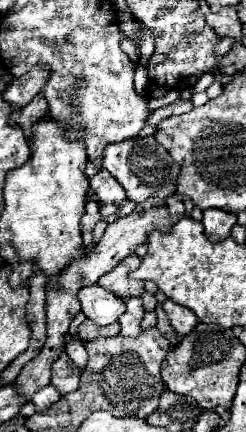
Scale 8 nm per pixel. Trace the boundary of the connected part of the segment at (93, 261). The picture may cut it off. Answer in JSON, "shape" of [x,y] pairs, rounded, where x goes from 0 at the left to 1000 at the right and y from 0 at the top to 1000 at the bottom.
{"shape":[[[691,454],[691,458],[667,458],[667,463],[602,458],[577,472],[561,472],[537,495],[520,495],[504,505],[480,505],[472,514],[439,519],[439,528],[431,528],[423,546],[407,551],[407,560],[374,565],[374,574],[350,579],[341,593],[293,602],[293,611],[276,611],[276,620],[252,634],[228,634],[228,639],[195,644],[195,657],[187,657],[187,759],[195,759],[187,792],[179,792],[171,810],[154,815],[154,824],[89,852],[89,861],[65,880],[65,894],[106,917],[106,926],[122,926],[122,917],[146,903],[203,889],[203,847],[236,829],[244,810],[260,806],[260,778],[276,773],[276,755],[285,755],[293,736],[325,722],[325,699],[309,690],[309,676],[341,662],[390,657],[407,639],[447,630],[496,597],[537,588],[561,565],[585,565],[618,532],[691,537],[691,523],[707,514],[724,514],[740,500],[748,500],[748,472],[724,454]]]}

